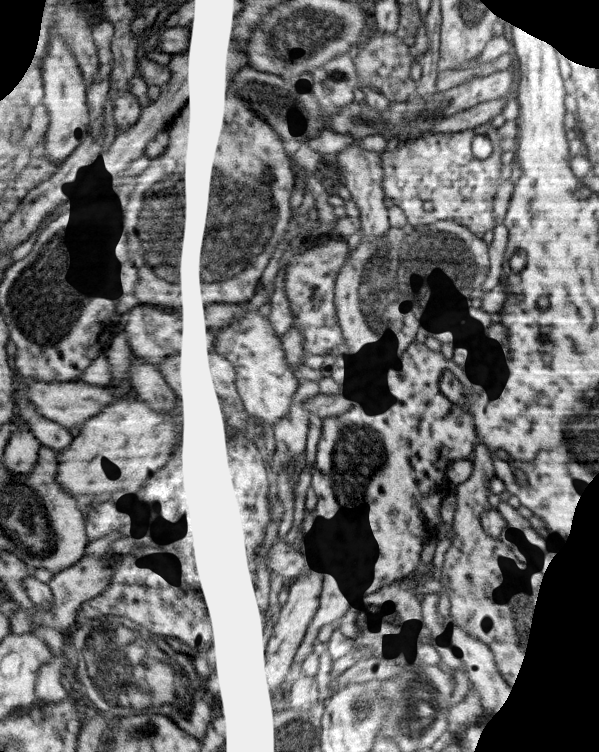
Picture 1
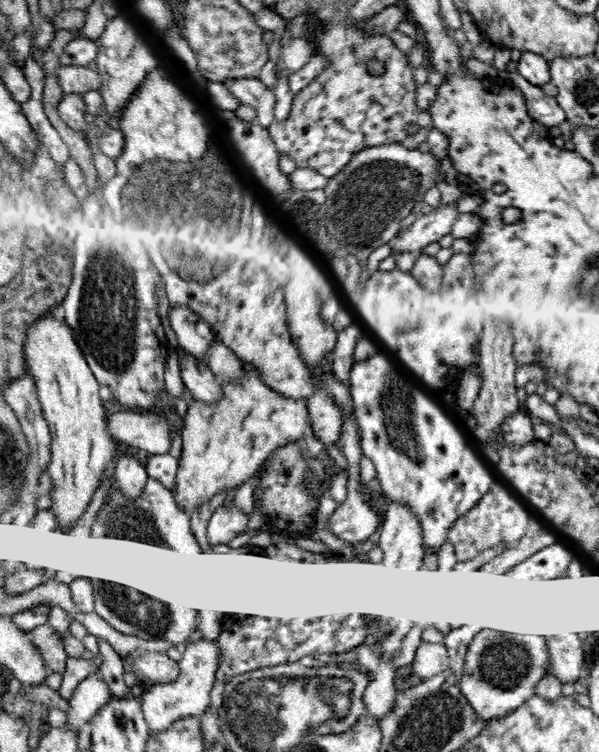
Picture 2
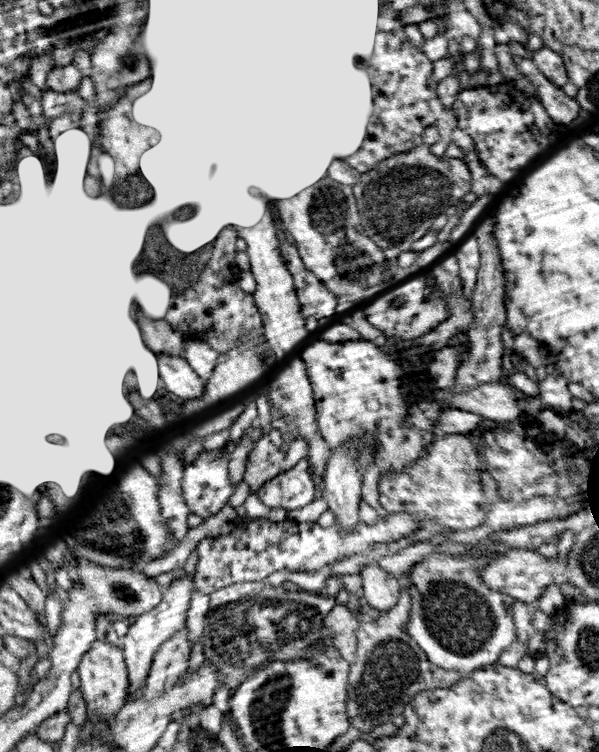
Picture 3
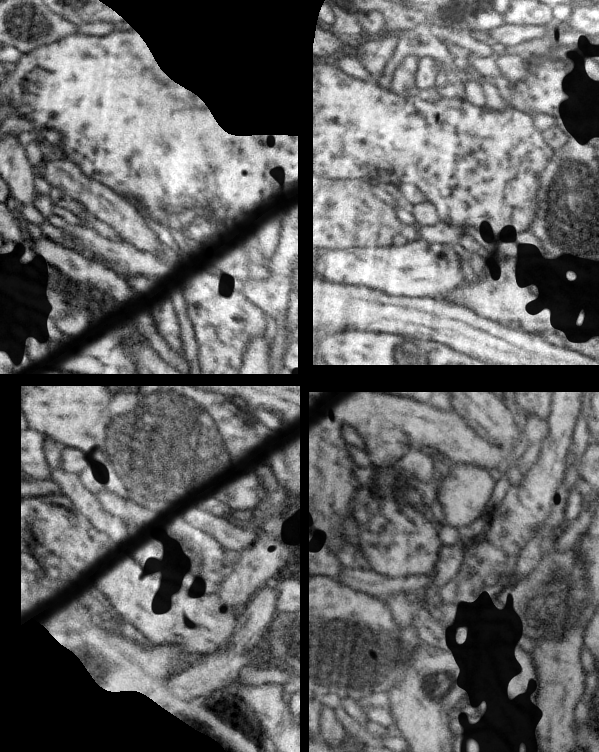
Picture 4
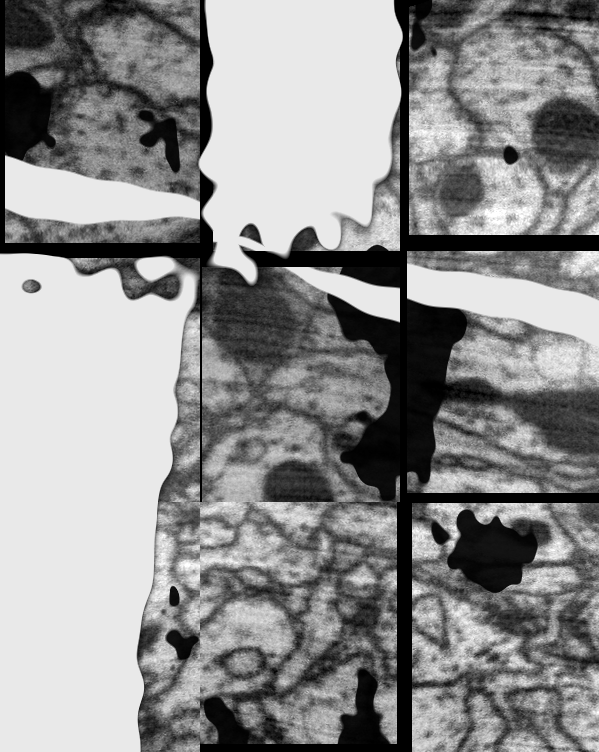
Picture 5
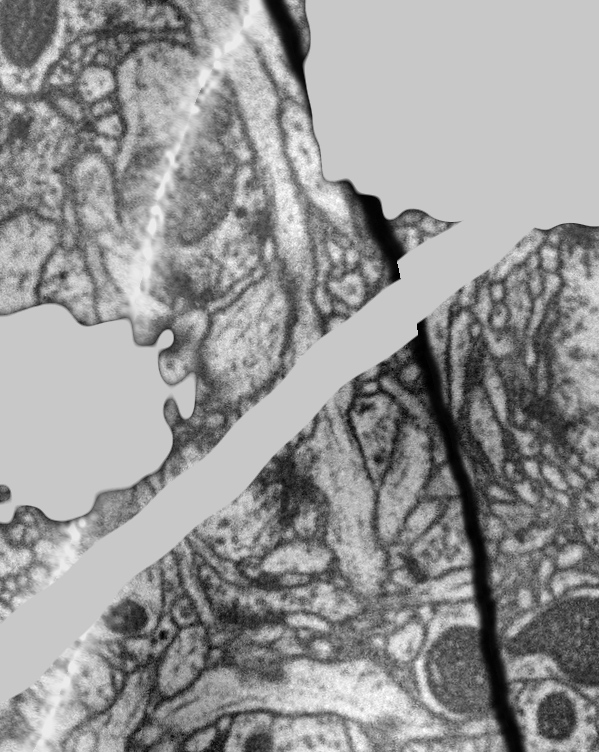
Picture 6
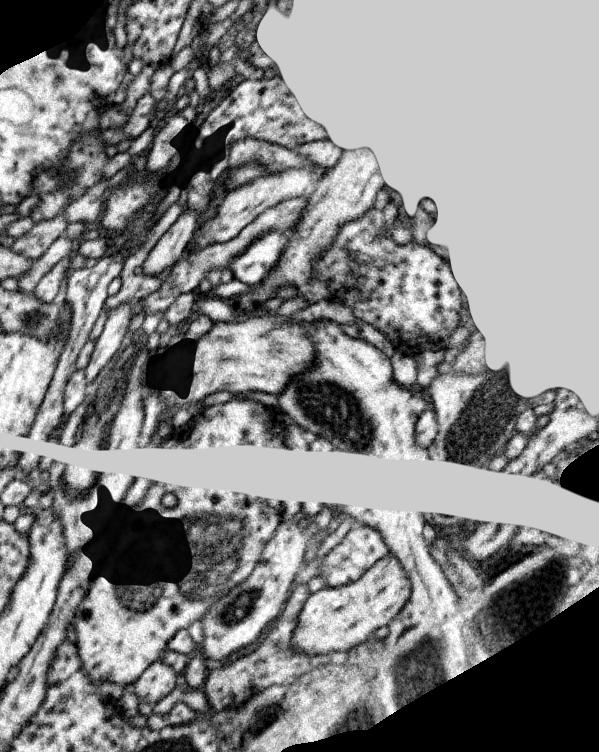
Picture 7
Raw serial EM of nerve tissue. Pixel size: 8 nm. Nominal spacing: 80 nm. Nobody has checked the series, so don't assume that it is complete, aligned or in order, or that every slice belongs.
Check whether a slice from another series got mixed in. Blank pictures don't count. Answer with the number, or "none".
5

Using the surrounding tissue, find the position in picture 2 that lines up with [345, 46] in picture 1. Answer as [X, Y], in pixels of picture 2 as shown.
[176, 35]

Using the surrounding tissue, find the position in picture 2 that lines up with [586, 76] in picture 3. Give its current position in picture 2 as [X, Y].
[567, 78]

